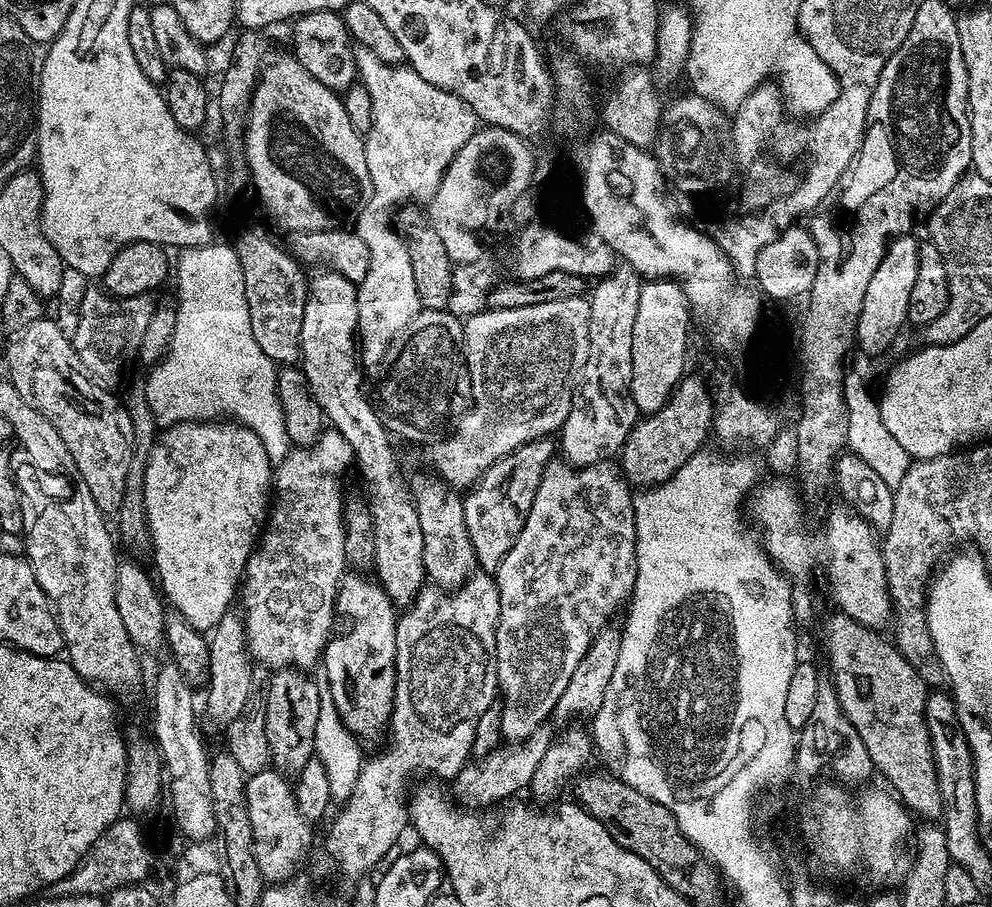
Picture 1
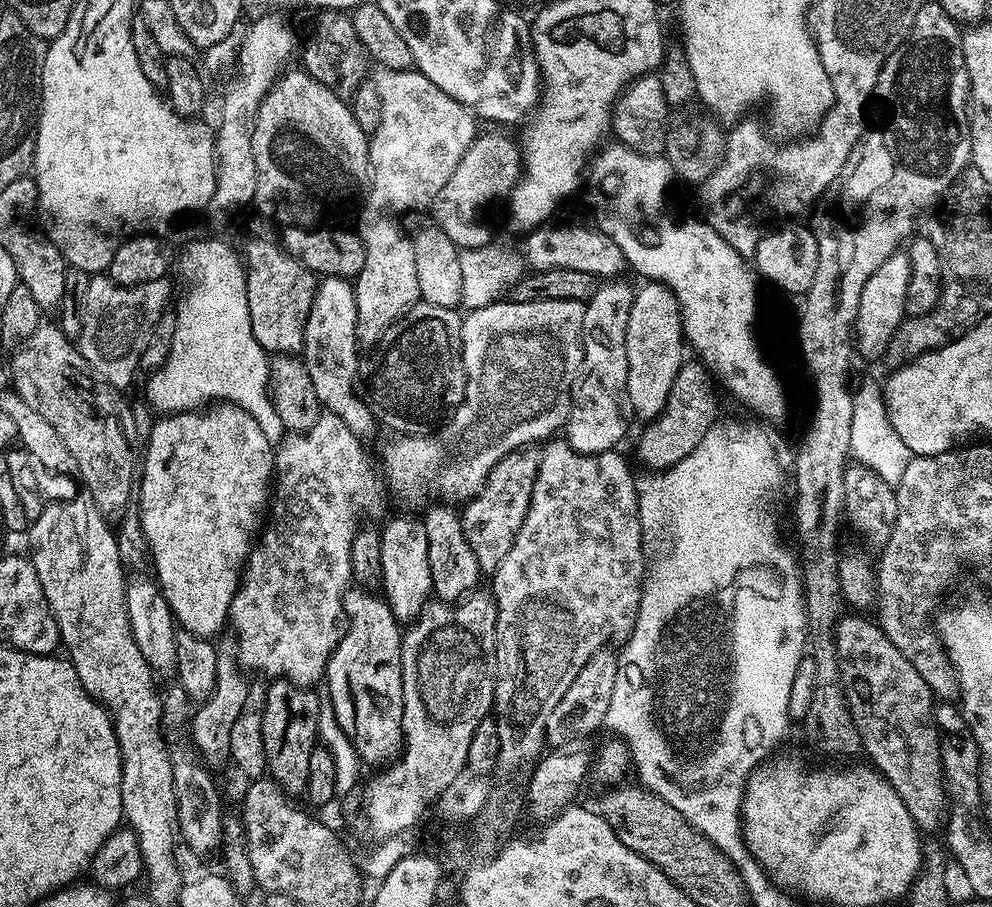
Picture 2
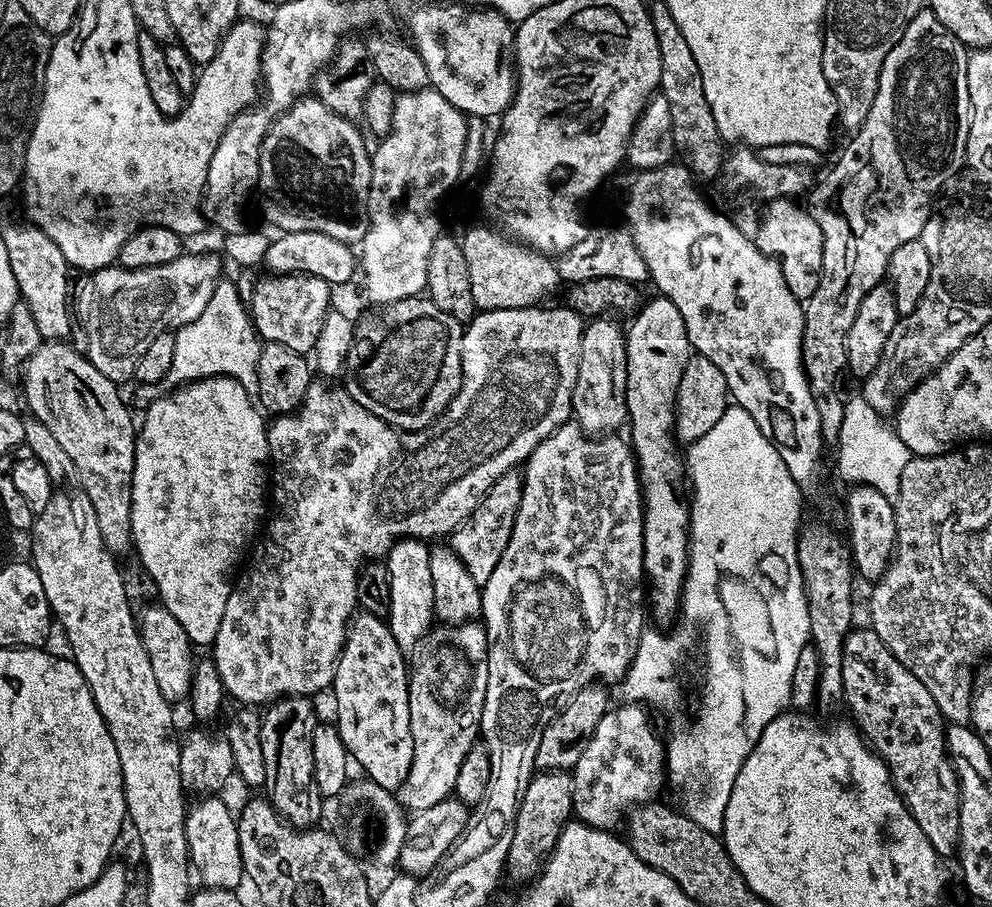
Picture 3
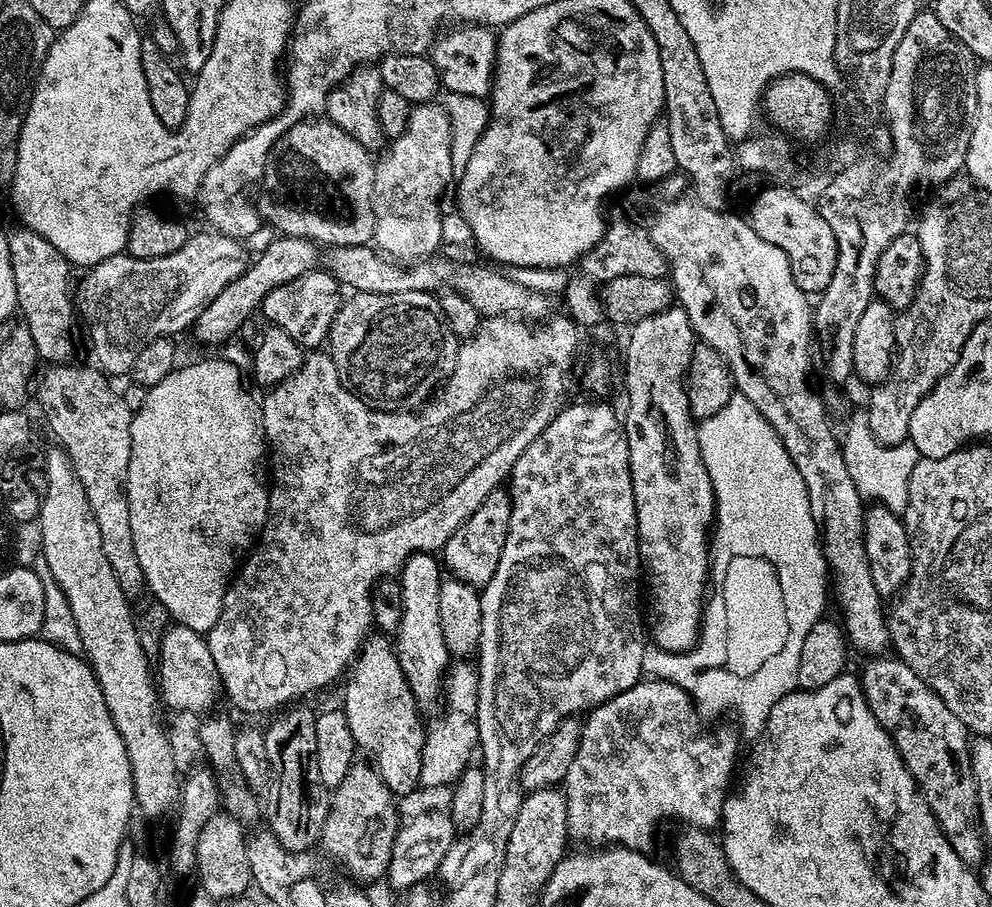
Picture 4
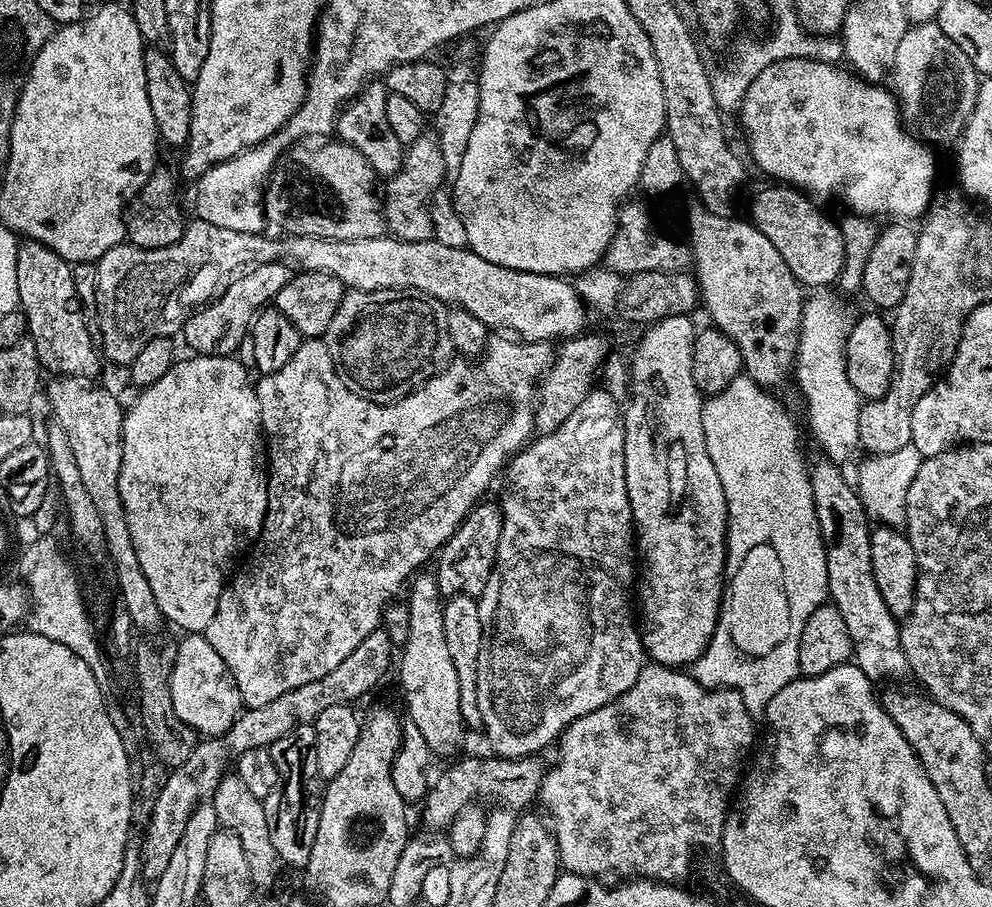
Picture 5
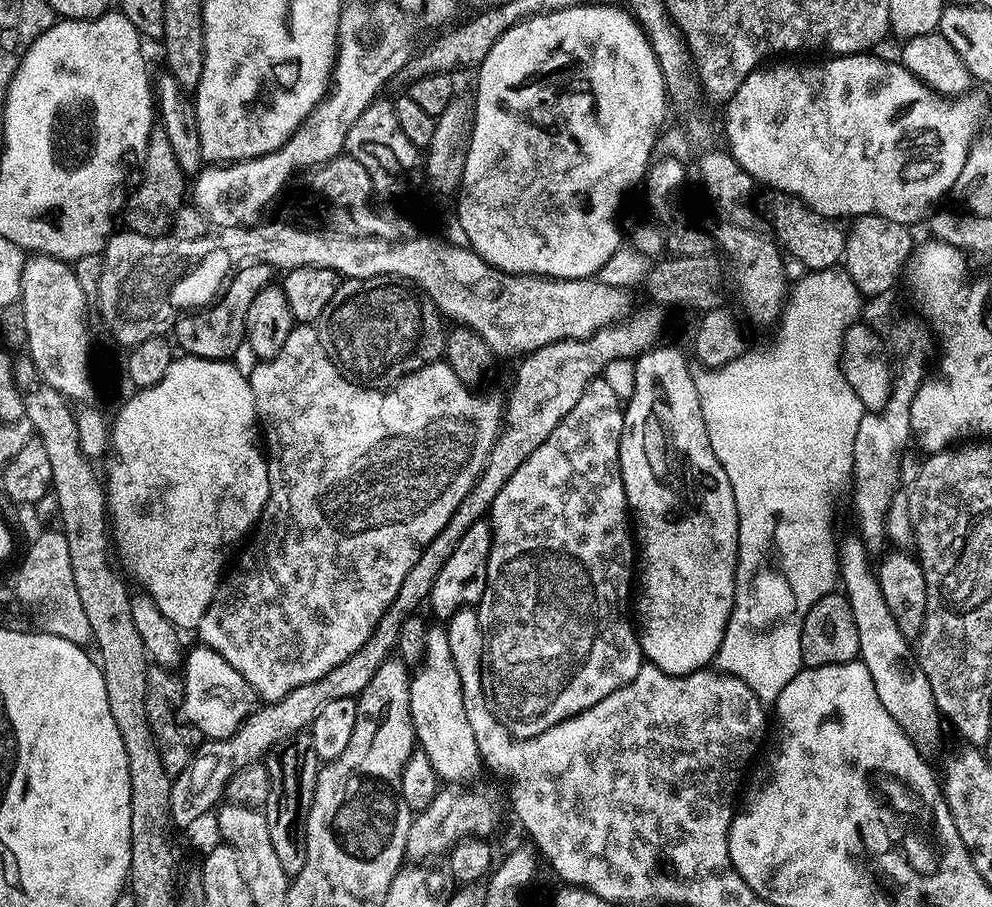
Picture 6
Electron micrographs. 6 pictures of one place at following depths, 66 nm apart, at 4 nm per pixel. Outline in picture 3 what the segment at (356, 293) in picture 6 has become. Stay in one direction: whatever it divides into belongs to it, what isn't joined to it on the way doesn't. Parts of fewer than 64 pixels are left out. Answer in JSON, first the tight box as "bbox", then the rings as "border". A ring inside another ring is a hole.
{"bbox":[342,295,464,432],"border":[[[423,295],[407,297],[393,304],[377,307],[354,324],[352,344],[342,369],[342,387],[370,414],[382,418],[404,432],[420,432],[430,427],[450,406],[462,382],[462,354],[460,340],[464,336],[461,321],[438,310],[434,302]]]}

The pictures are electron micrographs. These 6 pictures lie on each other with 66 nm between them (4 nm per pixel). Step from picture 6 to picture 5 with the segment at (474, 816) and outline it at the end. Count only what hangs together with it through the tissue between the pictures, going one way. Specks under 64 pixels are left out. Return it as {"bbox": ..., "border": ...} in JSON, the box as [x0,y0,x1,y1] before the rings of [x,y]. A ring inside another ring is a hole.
{"bbox":[422,754,550,830],"border":[[[495,754],[487,755],[460,760],[453,768],[446,769],[437,780],[435,777],[431,781],[428,795],[422,801],[425,829],[447,830],[454,822],[456,815],[477,799],[476,795],[479,792],[484,796],[493,796],[501,805],[515,806],[520,810],[527,809],[531,805],[528,803],[537,799],[544,774],[550,767],[549,761],[543,760],[545,758],[543,755],[533,754],[515,758],[501,758]]]}

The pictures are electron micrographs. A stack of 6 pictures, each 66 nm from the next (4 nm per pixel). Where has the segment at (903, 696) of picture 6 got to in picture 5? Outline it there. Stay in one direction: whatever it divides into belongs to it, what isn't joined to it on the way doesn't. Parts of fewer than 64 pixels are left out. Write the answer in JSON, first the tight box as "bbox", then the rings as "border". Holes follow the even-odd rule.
{"bbox":[810,458,909,682],"border":[[[827,458],[810,468],[812,477],[812,497],[814,498],[814,510],[818,518],[820,533],[824,539],[826,550],[826,574],[828,575],[828,594],[831,603],[836,605],[838,614],[846,621],[846,630],[850,630],[850,642],[852,643],[852,655],[854,662],[868,675],[873,682],[890,680],[886,682],[903,681],[903,676],[909,675],[906,654],[902,650],[902,638],[900,637],[900,624],[897,617],[890,614],[890,606],[882,602],[882,594],[878,590],[878,582],[874,582],[874,566],[870,562],[870,519],[863,508],[857,489],[846,477],[840,473],[841,465]]]}

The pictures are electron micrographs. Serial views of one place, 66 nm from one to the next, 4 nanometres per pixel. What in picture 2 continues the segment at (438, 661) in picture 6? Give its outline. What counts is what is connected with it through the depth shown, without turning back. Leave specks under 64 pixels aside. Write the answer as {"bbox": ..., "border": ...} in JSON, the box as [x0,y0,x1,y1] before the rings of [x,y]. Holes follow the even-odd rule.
{"bbox":[380,519,433,622],"border":[[[419,519],[392,520],[380,531],[382,550],[382,574],[384,575],[383,599],[387,601],[394,618],[399,622],[411,622],[419,616],[424,605],[433,595],[430,578],[430,554],[426,542],[426,530]]]}

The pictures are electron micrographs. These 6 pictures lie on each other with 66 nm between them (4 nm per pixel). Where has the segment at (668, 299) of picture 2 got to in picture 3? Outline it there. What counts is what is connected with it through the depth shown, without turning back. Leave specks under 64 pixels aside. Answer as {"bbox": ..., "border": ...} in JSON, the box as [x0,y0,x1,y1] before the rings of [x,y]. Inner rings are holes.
{"bbox":[626,295,694,626],"border":[[[657,295],[655,299],[646,306],[644,304],[631,317],[632,325],[627,325],[626,328],[628,342],[626,346],[626,402],[628,403],[627,423],[630,428],[632,424],[630,447],[636,458],[644,502],[644,575],[648,587],[646,596],[650,601],[651,615],[653,612],[664,623],[661,625],[668,626],[673,623],[677,615],[684,590],[684,577],[688,575],[690,508],[685,497],[683,500],[679,490],[676,489],[680,480],[682,484],[685,479],[686,464],[682,459],[674,429],[676,427],[678,382],[682,382],[682,370],[686,370],[686,362],[688,357],[693,355],[694,349],[688,340],[682,314],[678,314],[678,306],[674,306],[674,302],[665,296]]]}

